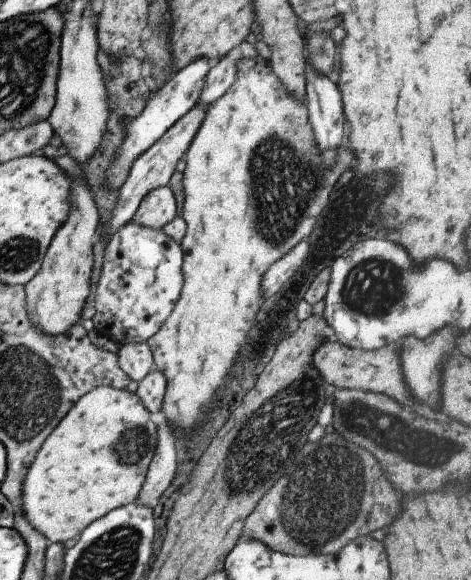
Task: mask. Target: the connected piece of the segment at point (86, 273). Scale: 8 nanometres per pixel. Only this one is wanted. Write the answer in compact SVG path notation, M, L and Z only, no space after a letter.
M68 172L67 174L72 178L72 198L70 199L70 203L72 206L72 209L70 210L70 215L68 216L68 220L65 221L65 224L57 231L57 234L55 237L52 238L51 244L49 245L49 248L47 249L47 252L45 253L45 256L43 257L42 265L40 266L40 269L37 271L36 275L33 275L33 278L24 286L25 292L26 292L26 305L27 305L27 312L29 320L31 321L31 324L33 326L36 326L39 330L41 330L42 333L55 336L55 335L62 335L63 333L67 333L70 327L75 326L77 324L81 324L81 311L84 309L87 297L89 296L91 286L90 286L90 278L92 275L92 270L94 267L94 244L96 240L96 234L98 232L98 227L100 226L100 214L97 208L97 205L95 204L92 191L87 190L87 188L84 188L82 182L79 180L73 178Z

